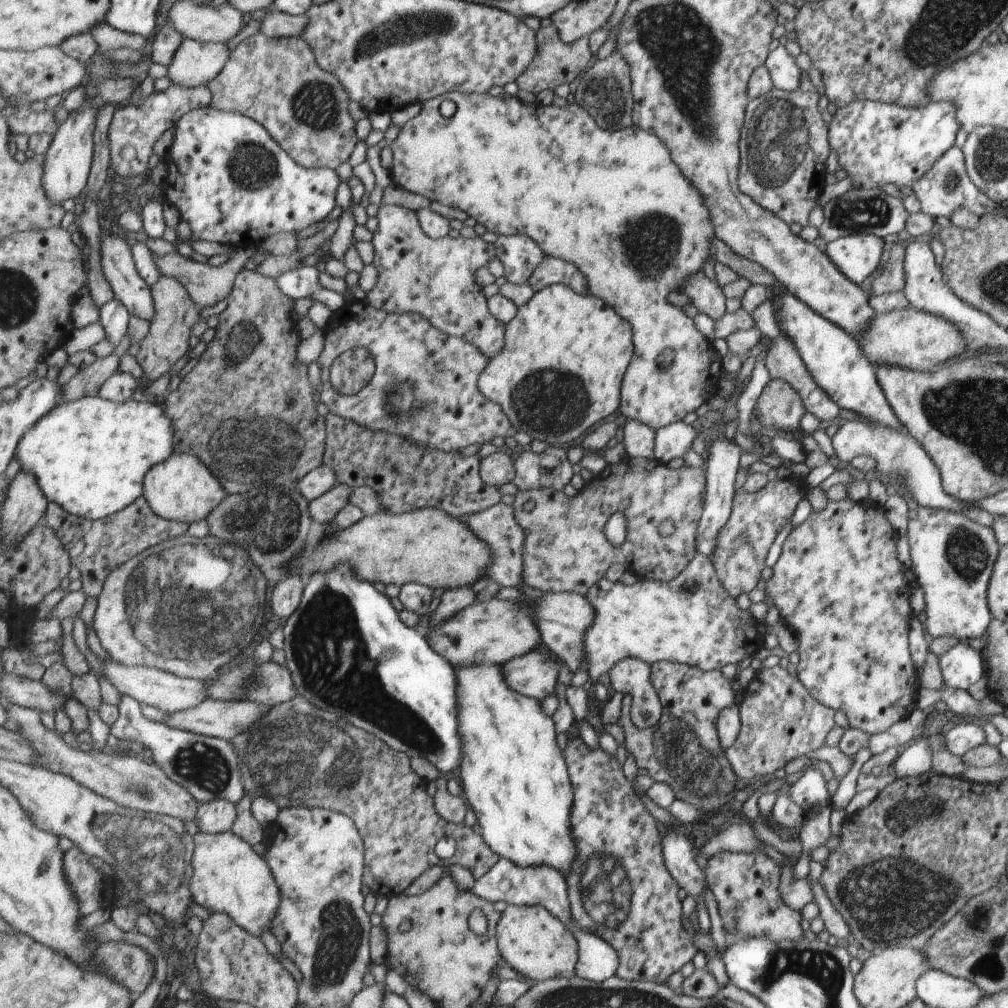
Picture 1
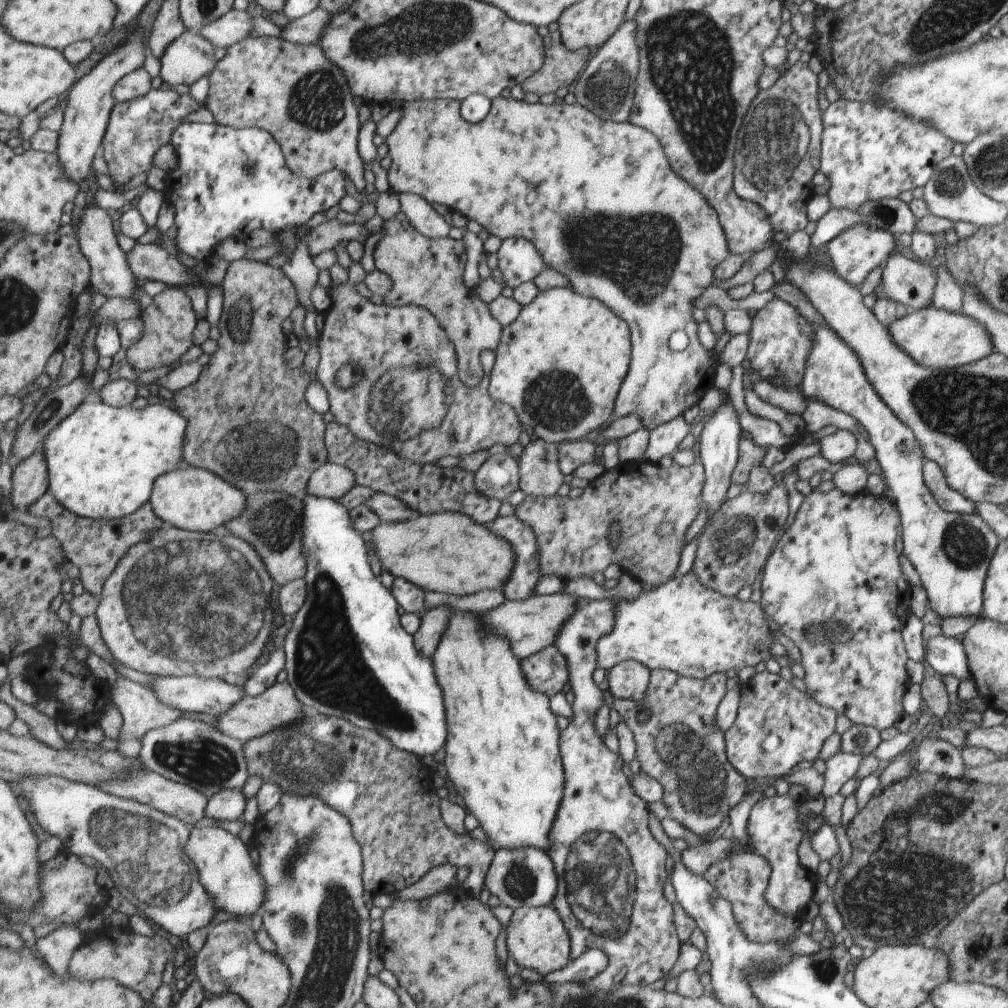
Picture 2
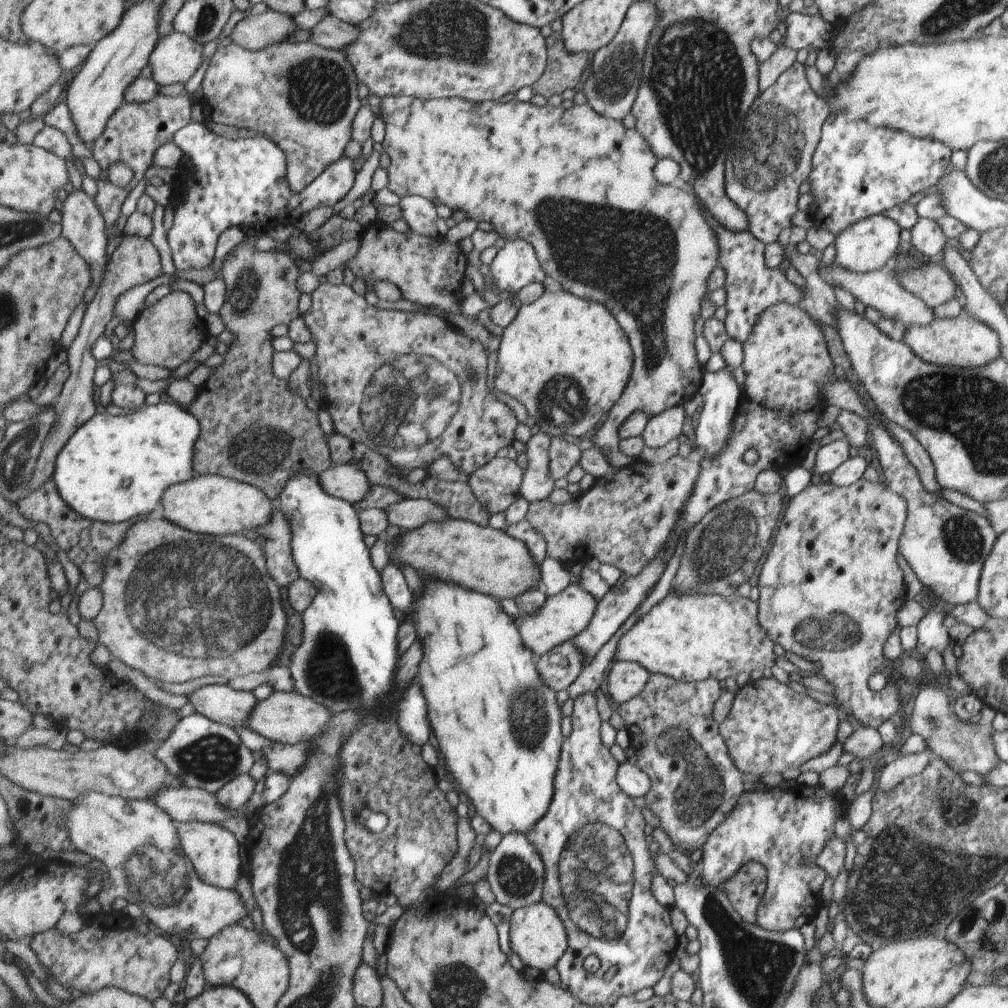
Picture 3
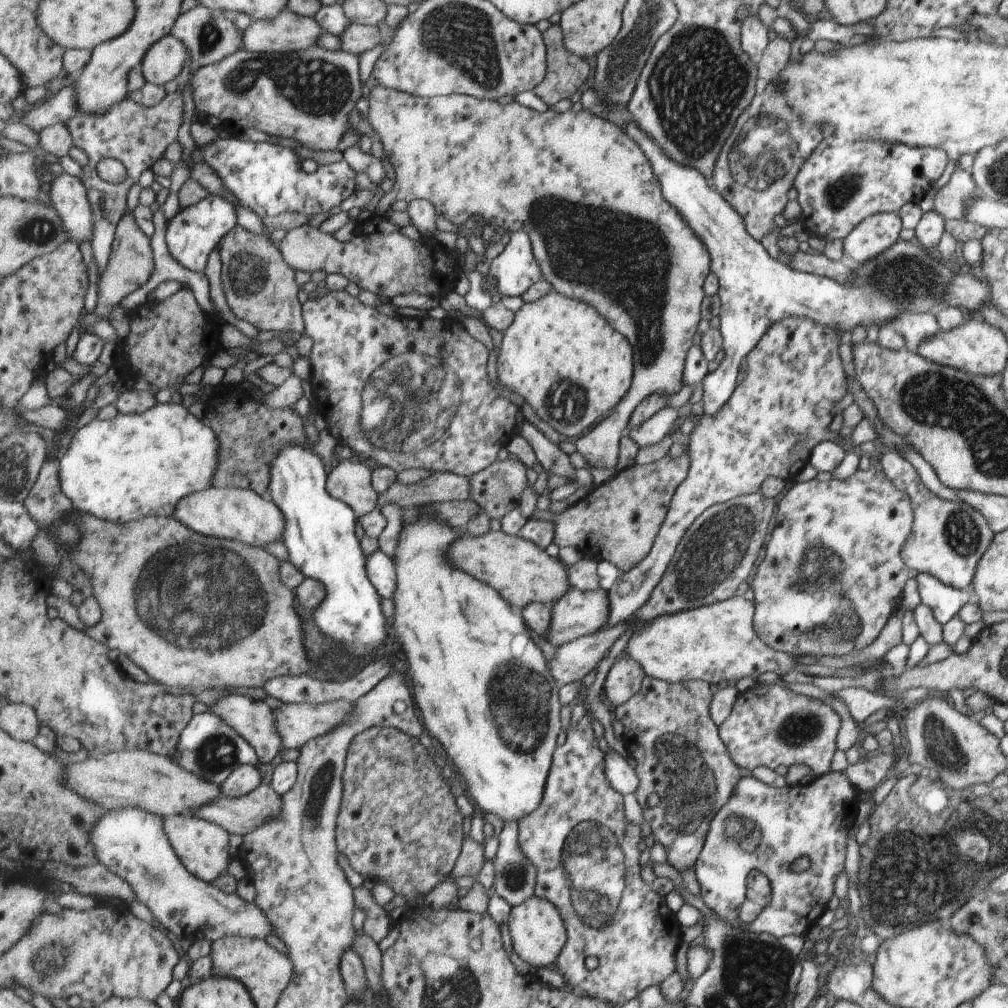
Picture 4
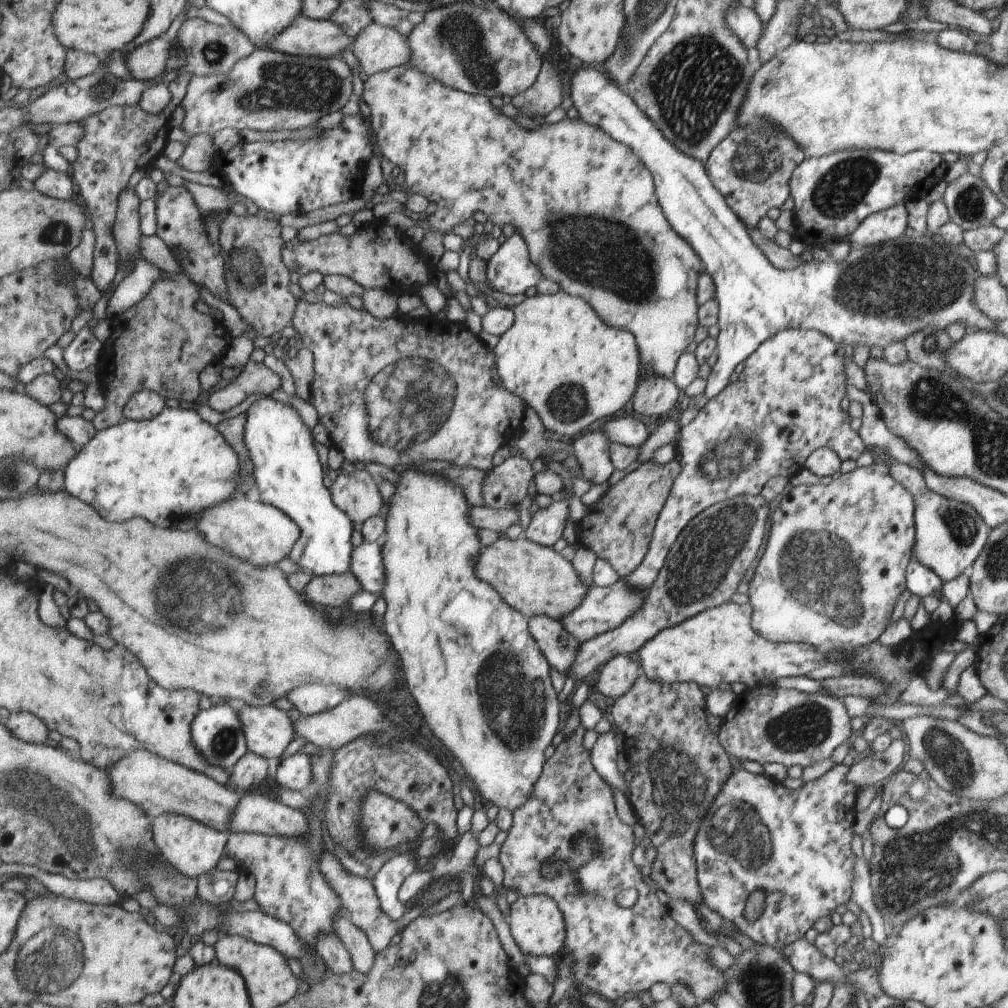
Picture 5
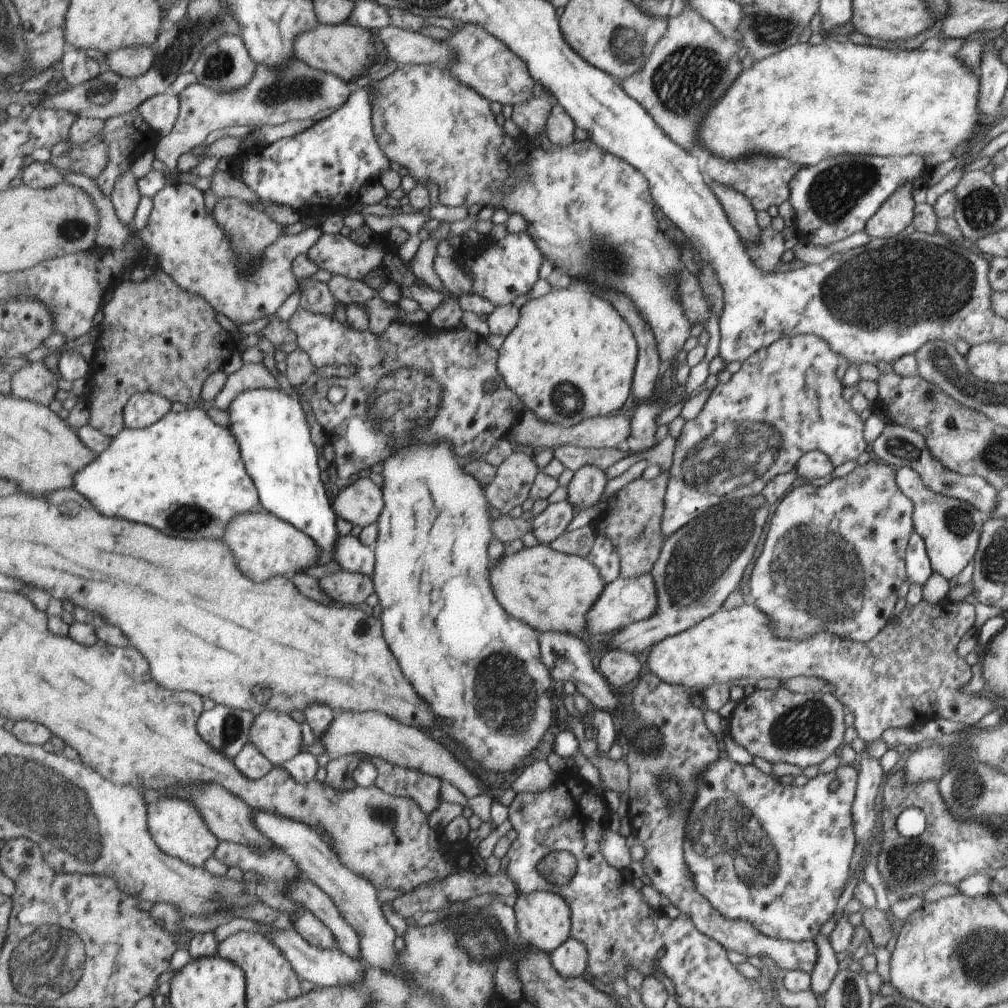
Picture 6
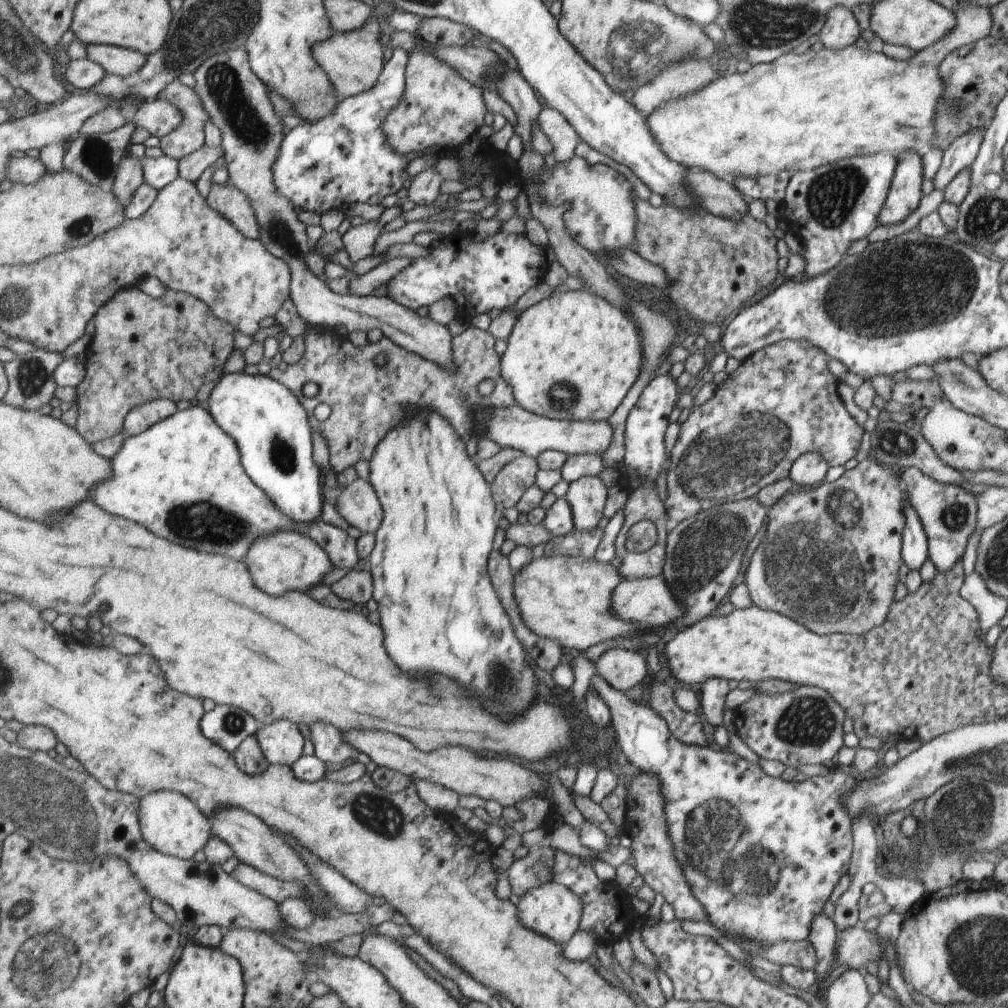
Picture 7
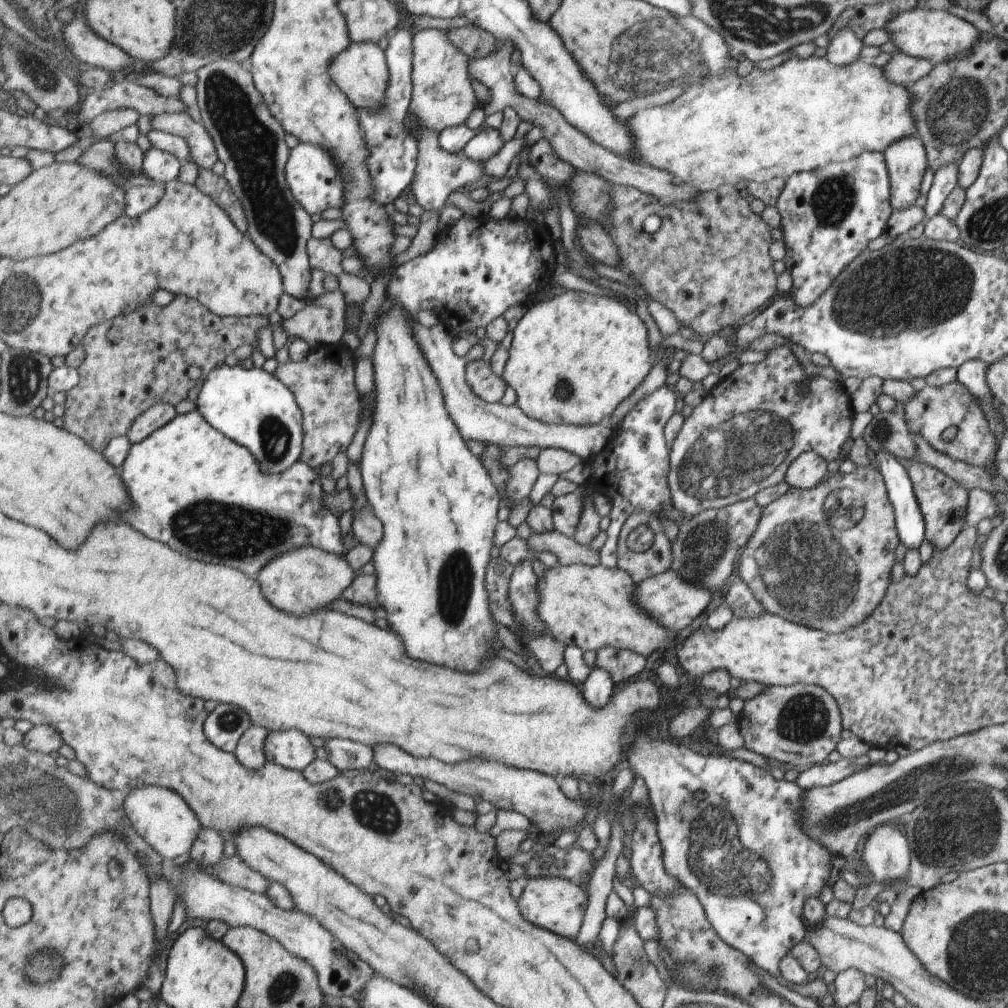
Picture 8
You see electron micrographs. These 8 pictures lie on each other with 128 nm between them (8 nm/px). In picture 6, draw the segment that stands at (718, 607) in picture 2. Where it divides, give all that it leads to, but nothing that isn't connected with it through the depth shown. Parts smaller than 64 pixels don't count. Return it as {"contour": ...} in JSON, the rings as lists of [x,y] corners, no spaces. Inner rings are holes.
{"contour":[[[945,598],[931,604],[921,599],[916,606],[902,608],[894,621],[889,621],[883,630],[867,642],[853,642],[830,632],[818,632],[799,641],[779,638],[772,631],[765,613],[747,600],[731,610],[721,609],[683,632],[655,643],[644,656],[650,672],[662,681],[693,690],[706,689],[713,683],[752,683],[760,678],[775,678],[779,681],[798,676],[821,679],[828,685],[827,690],[853,714],[852,726],[867,747],[888,728],[916,730],[918,725],[922,726],[929,719],[945,719],[975,726],[981,716],[995,710],[995,704],[991,704],[989,698],[961,692],[961,686],[969,682],[971,667],[965,663],[964,657],[957,654],[955,647],[966,631],[972,628],[973,622],[973,605],[966,601]]]}

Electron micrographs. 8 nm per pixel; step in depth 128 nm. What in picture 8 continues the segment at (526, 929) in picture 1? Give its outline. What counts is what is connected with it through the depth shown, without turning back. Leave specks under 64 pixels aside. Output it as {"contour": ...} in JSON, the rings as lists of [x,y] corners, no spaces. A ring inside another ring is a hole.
{"contour":[[[529,877],[518,897],[520,912],[526,921],[559,936],[574,939],[585,912],[585,894],[579,884],[559,877]]]}

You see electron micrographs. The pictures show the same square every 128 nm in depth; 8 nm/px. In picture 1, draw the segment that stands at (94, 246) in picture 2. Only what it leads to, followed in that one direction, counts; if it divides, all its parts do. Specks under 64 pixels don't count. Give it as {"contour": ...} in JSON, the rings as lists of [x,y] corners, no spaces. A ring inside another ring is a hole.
{"contour":[[[109,231],[100,233],[100,268],[103,277],[110,285],[114,297],[119,299],[130,312],[131,315],[153,322],[156,313],[155,299],[152,295],[152,288],[143,280],[137,268],[135,260],[131,254],[129,243],[118,235]]]}

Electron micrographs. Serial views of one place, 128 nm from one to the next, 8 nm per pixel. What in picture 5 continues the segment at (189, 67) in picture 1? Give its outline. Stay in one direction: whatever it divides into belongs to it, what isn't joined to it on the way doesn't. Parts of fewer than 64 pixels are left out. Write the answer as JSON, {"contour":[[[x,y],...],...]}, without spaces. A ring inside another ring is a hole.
{"contour":[[[157,37],[137,45],[125,58],[124,63],[133,78],[152,81],[164,75],[173,42],[166,37]]]}

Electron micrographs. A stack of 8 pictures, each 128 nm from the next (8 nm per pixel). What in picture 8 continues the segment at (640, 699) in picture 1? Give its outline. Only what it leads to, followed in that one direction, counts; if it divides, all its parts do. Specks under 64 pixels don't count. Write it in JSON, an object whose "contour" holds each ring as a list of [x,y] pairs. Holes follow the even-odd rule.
{"contour":[[[606,647],[596,651],[594,666],[606,670],[615,684],[637,676],[645,668],[645,658],[627,649]]]}

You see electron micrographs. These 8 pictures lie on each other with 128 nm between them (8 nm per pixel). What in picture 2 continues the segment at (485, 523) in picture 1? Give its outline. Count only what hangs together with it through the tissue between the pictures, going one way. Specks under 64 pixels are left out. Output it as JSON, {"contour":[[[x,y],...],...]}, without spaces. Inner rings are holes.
{"contour":[[[515,515],[497,517],[490,527],[497,536],[503,537],[514,550],[514,568],[508,582],[502,587],[507,601],[524,601],[534,594],[538,583],[539,560],[531,527]]]}

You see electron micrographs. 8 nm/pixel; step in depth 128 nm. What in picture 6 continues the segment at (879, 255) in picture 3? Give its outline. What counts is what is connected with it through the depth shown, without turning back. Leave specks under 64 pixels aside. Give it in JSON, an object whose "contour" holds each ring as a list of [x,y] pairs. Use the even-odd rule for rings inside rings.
{"contour":[[[903,183],[869,218],[864,231],[871,239],[892,237],[901,233],[905,224],[911,224],[915,206],[911,191],[911,183]]]}

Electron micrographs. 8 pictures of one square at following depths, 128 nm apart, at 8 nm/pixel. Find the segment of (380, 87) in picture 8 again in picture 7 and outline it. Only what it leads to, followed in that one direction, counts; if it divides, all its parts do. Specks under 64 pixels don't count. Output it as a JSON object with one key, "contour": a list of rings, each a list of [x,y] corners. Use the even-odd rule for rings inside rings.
{"contour":[[[363,27],[342,34],[336,32],[331,39],[314,47],[314,57],[337,87],[341,101],[368,91],[377,83],[384,68],[378,32],[369,32]]]}

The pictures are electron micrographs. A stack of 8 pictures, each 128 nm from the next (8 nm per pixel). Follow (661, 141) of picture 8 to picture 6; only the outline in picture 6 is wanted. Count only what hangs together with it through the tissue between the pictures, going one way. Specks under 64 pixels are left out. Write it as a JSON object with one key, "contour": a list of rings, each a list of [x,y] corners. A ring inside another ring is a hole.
{"contour":[[[823,38],[821,44],[817,45],[810,45],[809,43],[795,43],[792,44],[791,47],[784,48],[783,51],[776,52],[775,55],[771,55],[768,57],[765,57],[764,59],[754,61],[751,67],[745,69],[743,72],[741,72],[741,76],[737,76],[737,80],[733,80],[733,86],[729,88],[729,92],[721,98],[721,100],[717,100],[717,104],[713,104],[711,106],[711,112],[707,111],[700,120],[700,125],[698,126],[698,129],[696,130],[696,144],[700,148],[705,148],[707,152],[710,155],[713,155],[714,157],[719,157],[722,161],[737,161],[740,157],[746,157],[747,155],[752,155],[755,153],[761,152],[761,154],[767,154],[767,156],[773,156],[773,158],[782,158],[788,161],[792,161],[792,163],[797,166],[797,168],[801,167],[808,167],[811,166],[811,164],[815,164],[817,162],[822,161],[823,159],[829,159],[831,157],[835,157],[837,155],[877,155],[878,157],[891,157],[891,156],[904,156],[904,155],[925,155],[925,154],[933,154],[936,152],[941,152],[943,150],[955,150],[957,147],[964,147],[968,140],[970,139],[970,136],[972,135],[972,132],[974,131],[974,128],[976,127],[976,122],[981,121],[982,123],[985,123],[988,126],[988,130],[994,126],[999,120],[1001,120],[1000,116],[1000,110],[1002,109],[1002,106],[998,107],[998,110],[996,111],[996,120],[995,121],[989,121],[988,119],[983,119],[980,116],[980,108],[979,108],[979,80],[977,73],[973,73],[970,69],[967,67],[961,66],[960,62],[956,59],[955,56],[951,56],[948,52],[942,52],[942,51],[933,51],[933,50],[926,50],[926,51],[919,51],[918,49],[882,49],[873,47],[872,45],[868,46],[861,46],[854,43],[851,43],[850,41],[847,42],[837,42],[834,38]]]}

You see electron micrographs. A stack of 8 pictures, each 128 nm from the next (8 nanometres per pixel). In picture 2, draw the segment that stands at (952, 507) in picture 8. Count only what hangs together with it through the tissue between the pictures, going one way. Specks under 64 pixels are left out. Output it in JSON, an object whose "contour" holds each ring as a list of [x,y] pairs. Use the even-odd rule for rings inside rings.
{"contour":[[[814,326],[816,330],[816,342],[813,344],[812,352],[806,360],[804,376],[802,378],[800,393],[803,398],[809,401],[817,401],[845,414],[852,416],[867,433],[869,444],[874,450],[874,460],[882,472],[882,480],[885,492],[894,506],[899,510],[901,517],[901,544],[902,554],[909,560],[911,566],[917,572],[921,586],[926,592],[927,606],[935,614],[941,617],[972,616],[981,612],[981,584],[983,584],[989,563],[995,554],[996,544],[999,539],[996,533],[985,524],[981,517],[975,513],[950,513],[941,510],[931,494],[927,492],[923,480],[921,480],[921,450],[920,443],[913,436],[912,429],[905,425],[877,396],[875,389],[869,384],[861,368],[860,360],[857,360],[856,353],[852,351],[837,336],[836,332],[828,326]]]}

